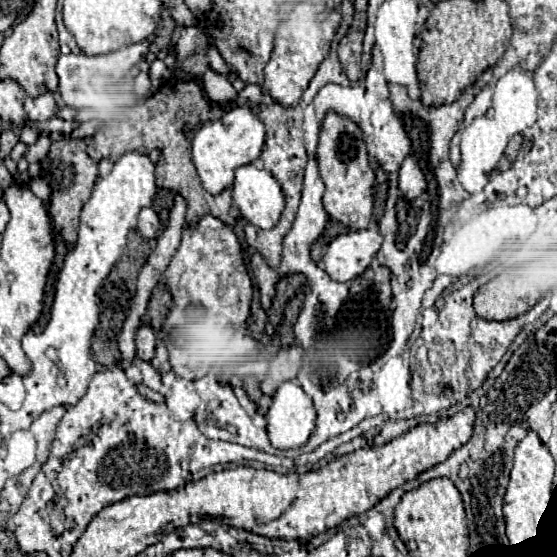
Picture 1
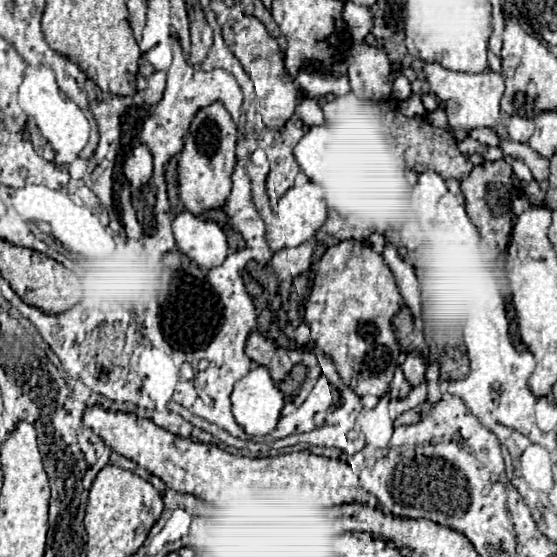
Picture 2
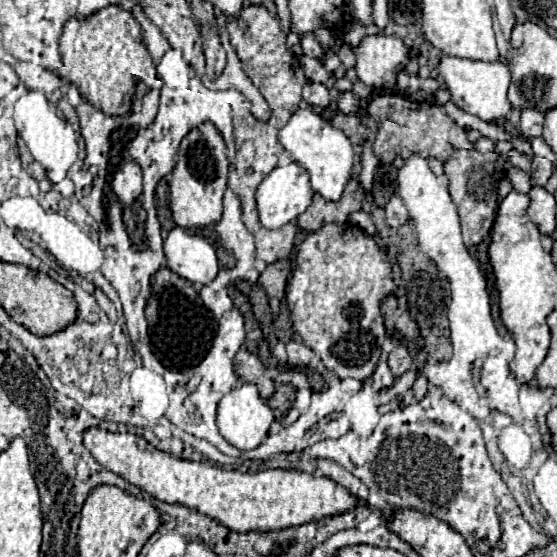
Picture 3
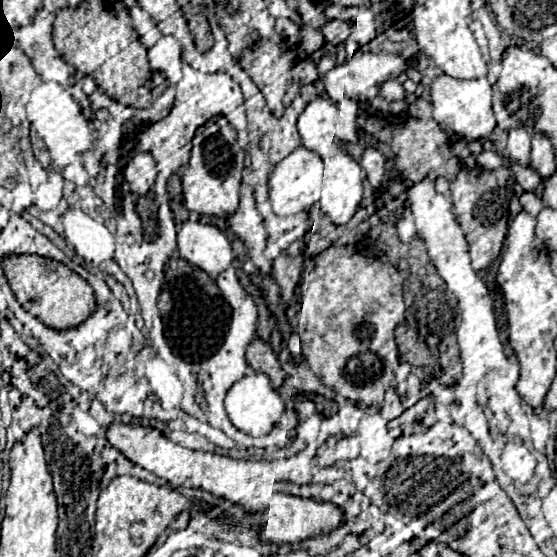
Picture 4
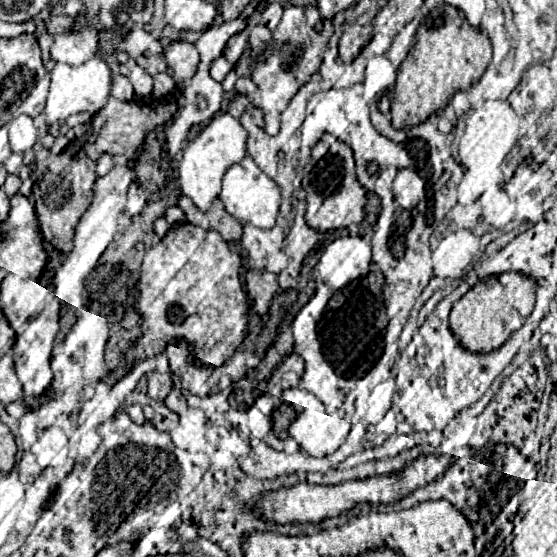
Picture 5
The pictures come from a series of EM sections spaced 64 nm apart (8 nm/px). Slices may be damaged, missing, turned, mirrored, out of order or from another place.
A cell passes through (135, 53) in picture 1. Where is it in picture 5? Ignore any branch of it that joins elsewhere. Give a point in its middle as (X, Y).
(86, 89)

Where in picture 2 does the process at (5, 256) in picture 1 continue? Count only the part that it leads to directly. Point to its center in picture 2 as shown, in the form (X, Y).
(543, 305)

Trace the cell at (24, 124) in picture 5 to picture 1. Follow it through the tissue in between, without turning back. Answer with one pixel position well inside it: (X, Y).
(43, 109)

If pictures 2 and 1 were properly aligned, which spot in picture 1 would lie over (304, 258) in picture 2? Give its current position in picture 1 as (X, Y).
(256, 241)

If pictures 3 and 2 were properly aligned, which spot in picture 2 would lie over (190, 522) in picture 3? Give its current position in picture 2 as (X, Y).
(198, 508)

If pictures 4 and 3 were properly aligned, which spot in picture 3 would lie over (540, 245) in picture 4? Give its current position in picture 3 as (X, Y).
(530, 226)

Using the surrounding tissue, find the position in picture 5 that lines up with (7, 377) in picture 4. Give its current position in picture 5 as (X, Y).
(539, 389)

